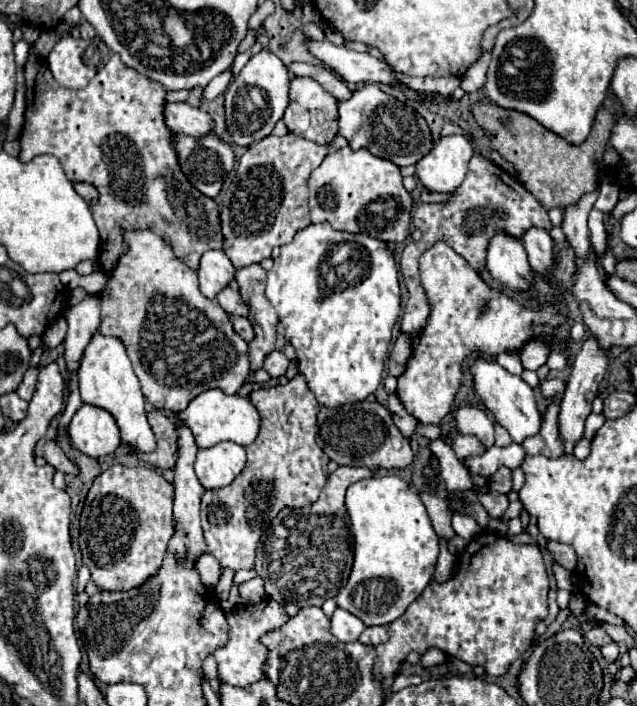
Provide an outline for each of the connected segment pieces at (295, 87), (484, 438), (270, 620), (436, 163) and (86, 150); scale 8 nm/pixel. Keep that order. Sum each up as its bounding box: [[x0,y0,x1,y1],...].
[[283,76,339,144],[455,404,493,448],[215,598,287,686],[417,136,473,192],[19,52,223,272]]

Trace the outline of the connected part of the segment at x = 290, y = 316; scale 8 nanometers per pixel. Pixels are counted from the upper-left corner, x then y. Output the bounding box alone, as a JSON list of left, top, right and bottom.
[267,224,401,408]

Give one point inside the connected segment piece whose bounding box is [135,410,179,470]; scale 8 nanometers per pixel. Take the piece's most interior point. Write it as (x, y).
(164, 457)

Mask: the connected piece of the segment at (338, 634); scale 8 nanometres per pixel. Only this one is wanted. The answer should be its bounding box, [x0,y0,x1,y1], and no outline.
[331,608,365,642]

